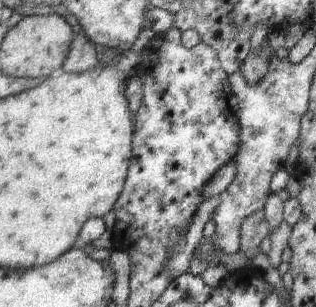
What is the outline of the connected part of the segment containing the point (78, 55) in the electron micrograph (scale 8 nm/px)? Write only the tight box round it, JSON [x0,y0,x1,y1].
[61,33,100,74]

